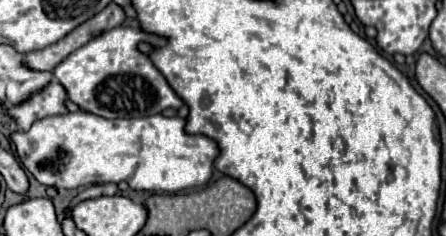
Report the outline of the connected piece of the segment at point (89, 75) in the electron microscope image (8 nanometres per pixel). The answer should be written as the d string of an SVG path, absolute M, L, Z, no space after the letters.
M118 26L102 32L100 36L92 38L88 44L66 56L52 70L52 74L64 86L68 100L78 104L82 112L90 112L102 118L140 118L160 114L166 108L180 108L182 100L164 80L162 72L150 62L148 56L138 52L136 46L142 40L148 40L156 46L164 44L164 38L148 36L142 30Z

